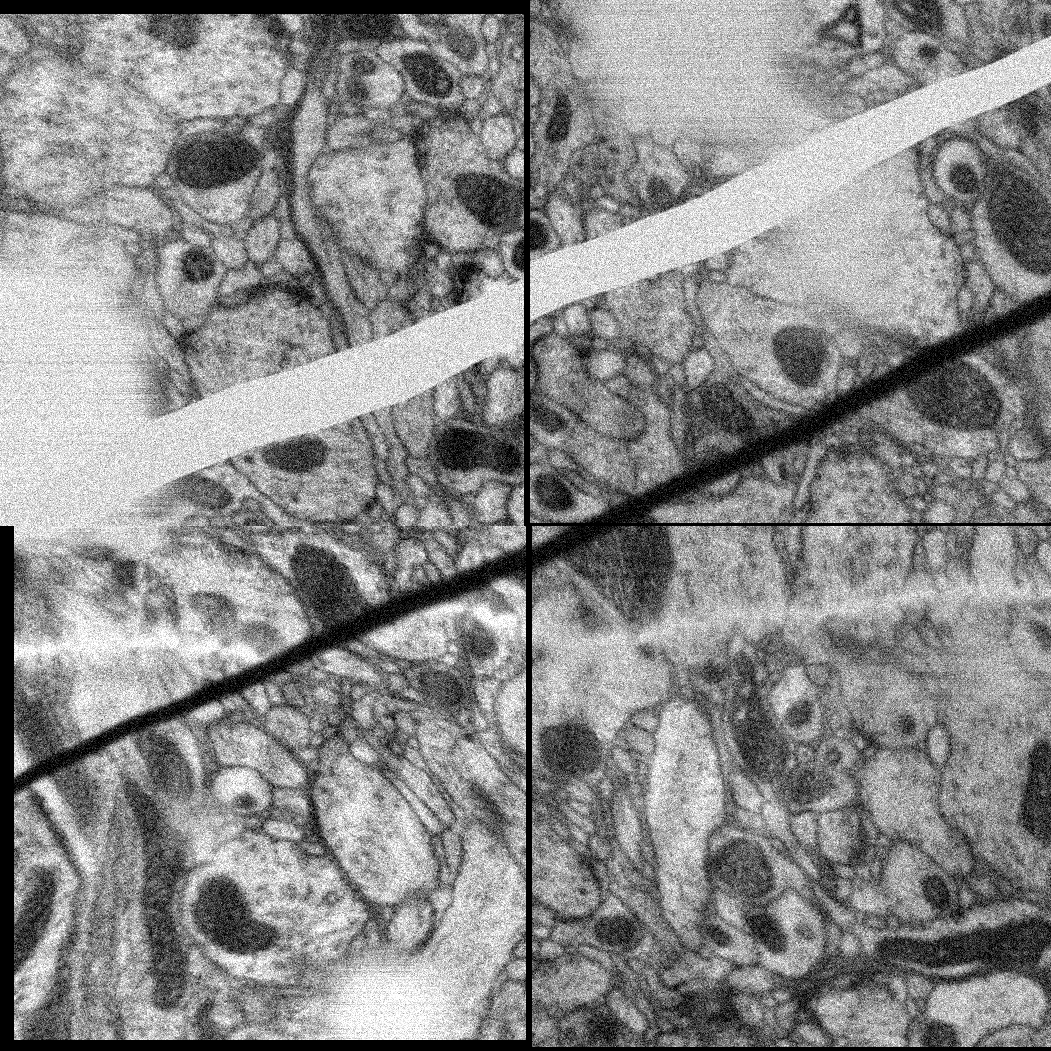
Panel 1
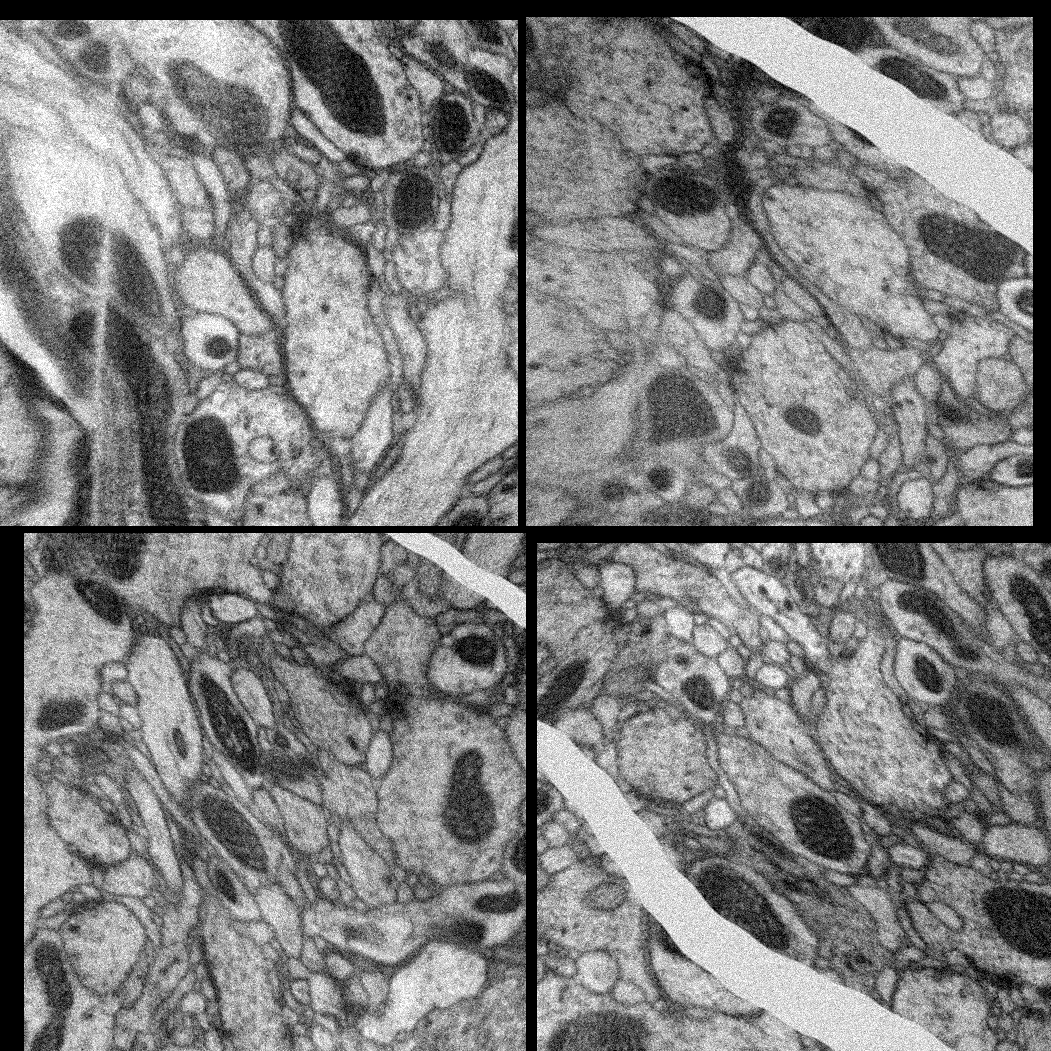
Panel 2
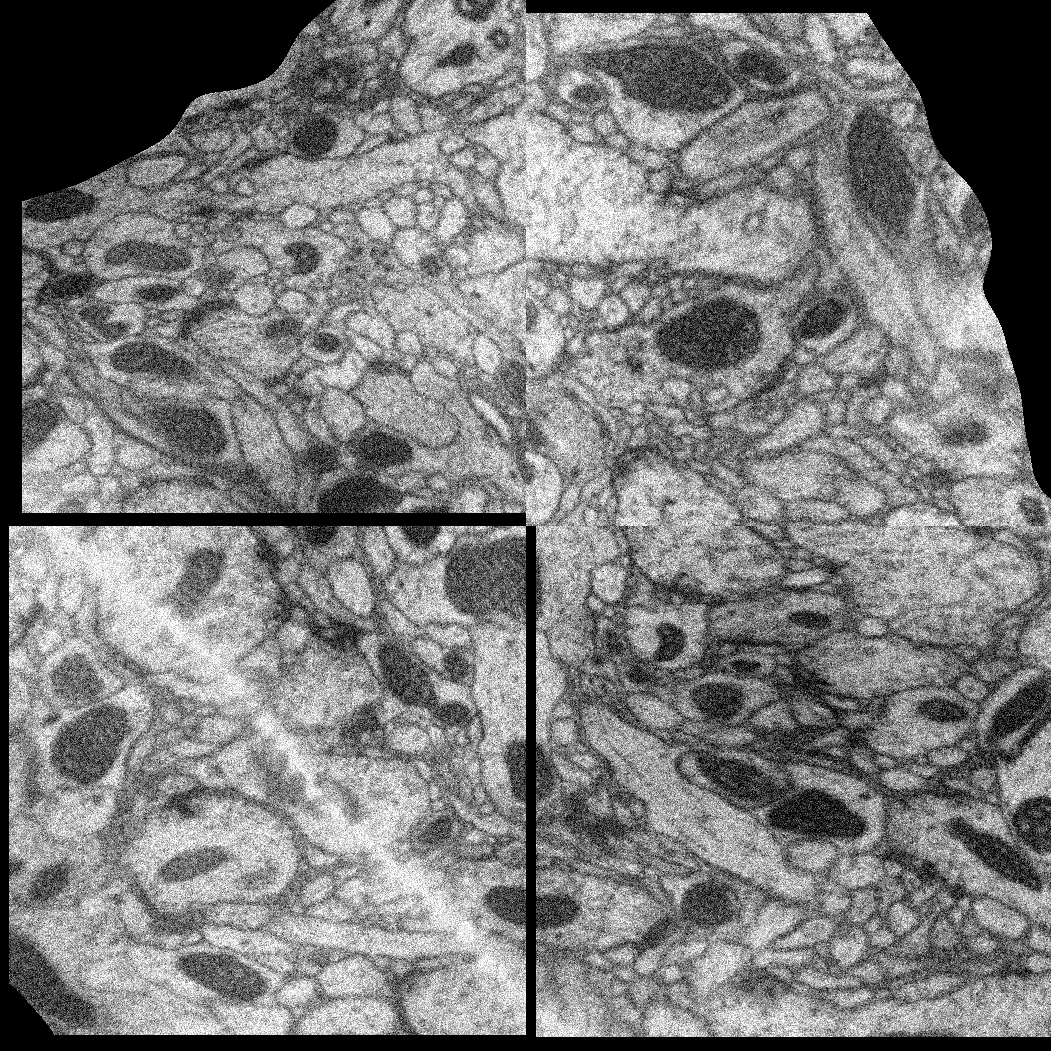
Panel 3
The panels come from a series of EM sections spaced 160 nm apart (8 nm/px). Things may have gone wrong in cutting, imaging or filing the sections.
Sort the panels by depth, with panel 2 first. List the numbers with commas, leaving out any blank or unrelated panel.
2, 1, 3

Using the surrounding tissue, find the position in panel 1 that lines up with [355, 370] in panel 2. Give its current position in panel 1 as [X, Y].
[390, 828]

